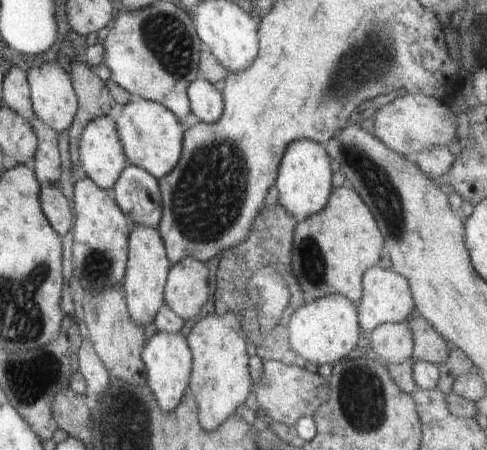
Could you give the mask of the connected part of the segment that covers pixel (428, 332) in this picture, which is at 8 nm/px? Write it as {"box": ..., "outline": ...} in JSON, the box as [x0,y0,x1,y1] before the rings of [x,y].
{"box":[407,315,449,365],"outline":[[[422,315],[413,319],[409,318],[407,324],[414,343],[413,359],[428,361],[435,365],[446,360],[449,352],[446,340]]]}

